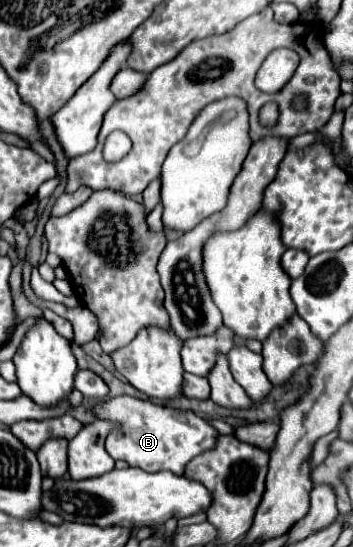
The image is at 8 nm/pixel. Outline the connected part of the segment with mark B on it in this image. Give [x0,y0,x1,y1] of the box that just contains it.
[96,396,220,474]

